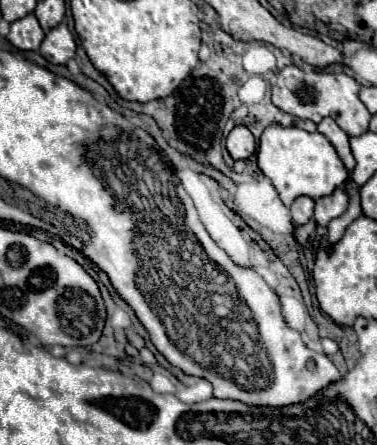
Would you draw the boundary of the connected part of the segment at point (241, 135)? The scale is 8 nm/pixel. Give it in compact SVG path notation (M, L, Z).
M235 126L227 136L227 150L233 160L249 160L255 154L255 138L245 126Z

